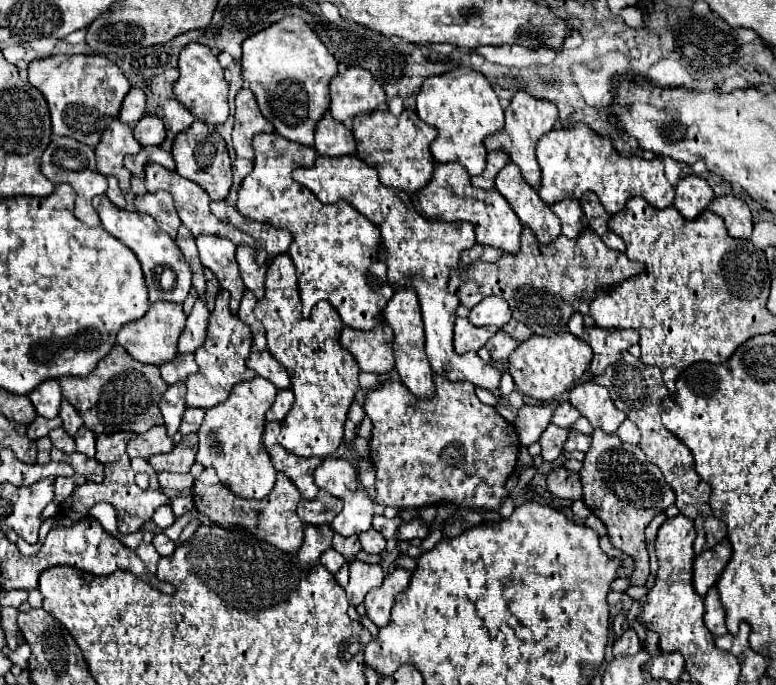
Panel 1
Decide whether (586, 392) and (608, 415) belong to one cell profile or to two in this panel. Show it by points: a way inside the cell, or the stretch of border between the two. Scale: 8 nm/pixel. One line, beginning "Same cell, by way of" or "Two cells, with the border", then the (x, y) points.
Same cell, by way of (596, 408)

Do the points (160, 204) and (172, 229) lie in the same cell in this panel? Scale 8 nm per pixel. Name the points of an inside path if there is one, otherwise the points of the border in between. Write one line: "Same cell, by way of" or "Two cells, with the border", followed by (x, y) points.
Same cell, by way of (164, 219)

